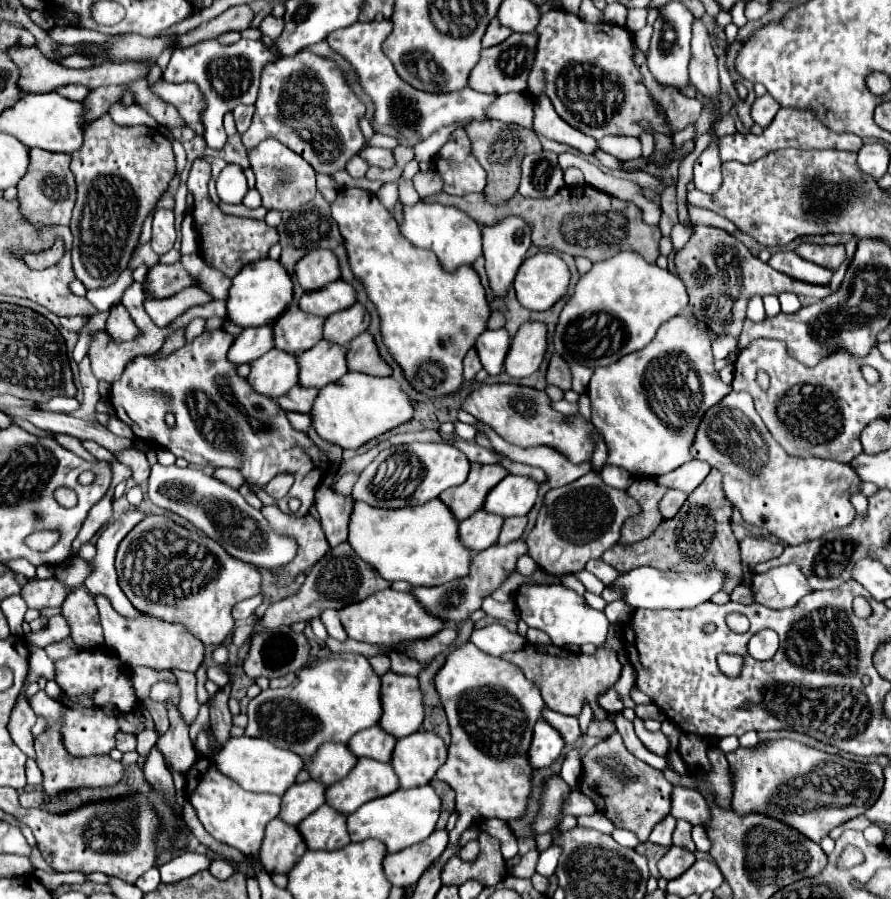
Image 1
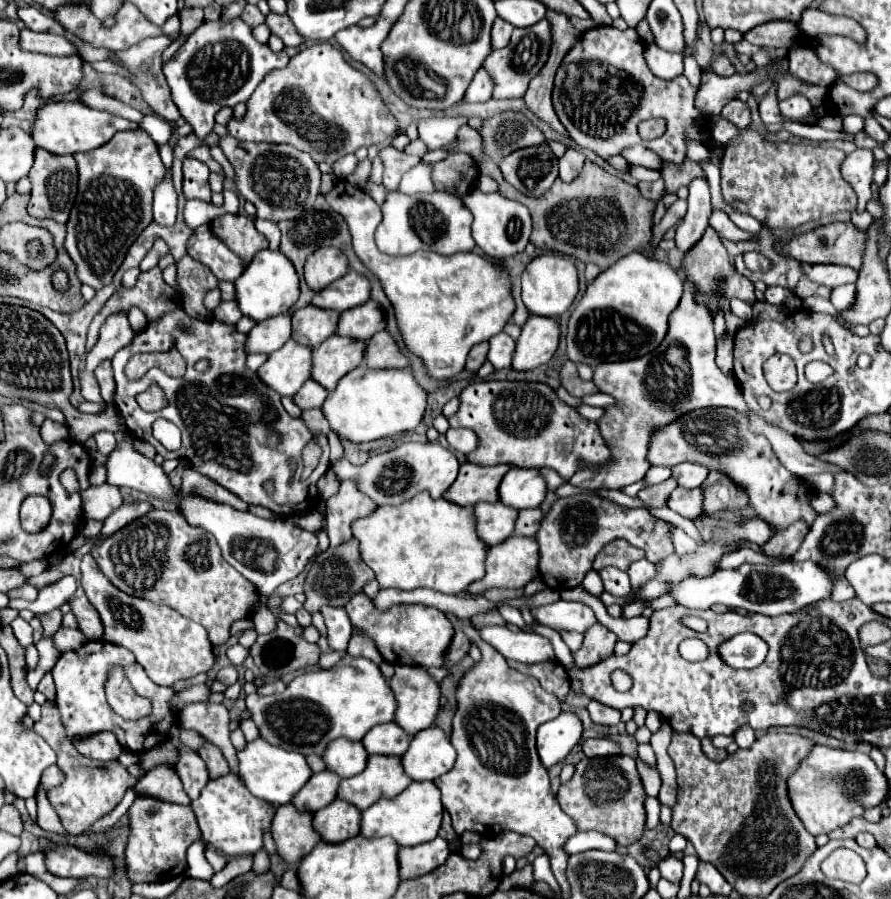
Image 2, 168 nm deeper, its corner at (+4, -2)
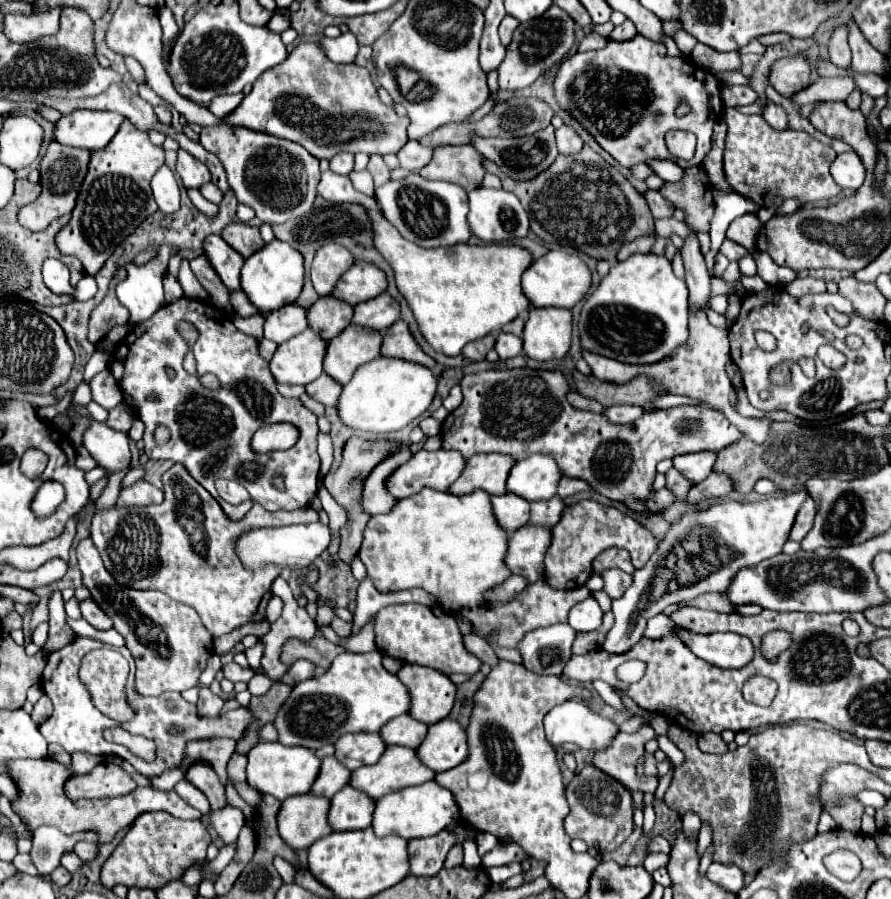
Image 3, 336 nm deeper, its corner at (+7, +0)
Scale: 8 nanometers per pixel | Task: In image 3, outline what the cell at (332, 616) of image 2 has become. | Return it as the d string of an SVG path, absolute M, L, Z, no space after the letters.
M334 615L334 619L332 619L330 627L336 631L336 635L340 635L340 637L348 637L348 635L350 635L350 629L352 629L352 623L342 621L340 617L336 617L336 615Z

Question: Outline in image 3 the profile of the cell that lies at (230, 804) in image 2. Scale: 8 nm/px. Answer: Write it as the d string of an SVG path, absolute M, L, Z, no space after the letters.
M226 803L222 809L208 813L208 823L214 827L214 831L220 835L220 839L226 845L230 845L230 843L236 843L240 829L246 825L246 817L244 817L242 809Z

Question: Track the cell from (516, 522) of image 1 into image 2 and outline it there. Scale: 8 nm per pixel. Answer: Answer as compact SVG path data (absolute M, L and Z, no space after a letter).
M523 509L519 511L519 519L515 525L515 535L535 535L535 531L539 531L539 523L543 519L543 511L537 509Z

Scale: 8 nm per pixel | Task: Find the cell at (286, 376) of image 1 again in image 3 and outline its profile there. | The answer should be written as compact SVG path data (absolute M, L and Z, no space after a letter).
M306 329L300 335L278 345L270 361L270 371L276 383L308 385L310 381L320 377L324 349L326 341L312 333L312 329Z

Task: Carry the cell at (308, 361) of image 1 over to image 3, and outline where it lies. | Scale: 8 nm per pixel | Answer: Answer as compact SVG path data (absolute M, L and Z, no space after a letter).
M348 325L342 333L328 341L324 355L324 373L328 373L340 385L348 383L352 373L380 355L382 333Z

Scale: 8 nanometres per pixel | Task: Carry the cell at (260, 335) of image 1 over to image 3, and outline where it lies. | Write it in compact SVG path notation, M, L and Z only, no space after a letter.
M284 305L282 309L276 309L266 317L264 337L274 343L284 343L290 337L302 333L306 327L306 309L296 305Z

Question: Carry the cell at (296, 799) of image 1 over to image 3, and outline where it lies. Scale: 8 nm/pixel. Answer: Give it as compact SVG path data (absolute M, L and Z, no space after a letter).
M326 757L326 759L322 759L320 773L318 773L310 793L332 799L334 793L338 793L344 785L348 785L348 777L350 777L350 771L344 769L344 765L340 765L334 757Z

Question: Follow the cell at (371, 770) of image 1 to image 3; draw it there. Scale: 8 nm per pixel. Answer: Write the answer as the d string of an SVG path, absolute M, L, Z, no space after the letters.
M390 745L374 765L364 765L352 771L350 785L364 791L370 799L380 799L392 791L400 791L410 785L420 785L434 779L434 775L424 767L414 749L404 749L400 745Z

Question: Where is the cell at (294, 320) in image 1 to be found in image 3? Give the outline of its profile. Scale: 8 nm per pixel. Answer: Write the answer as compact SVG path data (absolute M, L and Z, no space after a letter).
M320 297L312 307L306 311L308 327L330 341L336 337L344 327L350 325L352 319L352 307L340 299L334 297Z

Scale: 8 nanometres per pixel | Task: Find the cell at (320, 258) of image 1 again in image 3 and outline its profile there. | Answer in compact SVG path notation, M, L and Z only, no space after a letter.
M336 243L324 245L316 251L316 257L312 261L312 285L316 289L318 295L330 295L330 291L334 289L336 281L342 277L342 273L346 273L354 263L352 253Z

